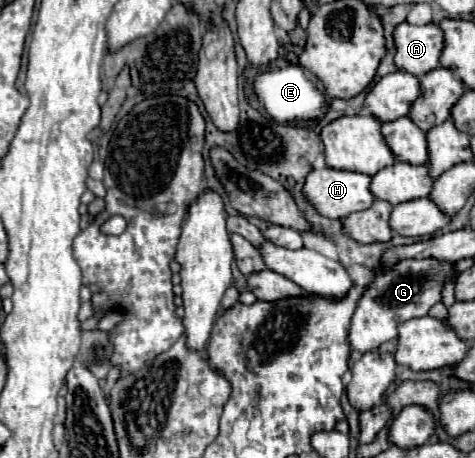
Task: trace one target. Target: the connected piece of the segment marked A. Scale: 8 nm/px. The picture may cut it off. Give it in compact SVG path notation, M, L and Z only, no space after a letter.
M402 22L394 30L396 56L394 64L414 76L424 76L440 64L440 54L444 50L444 32L438 24L412 26Z

